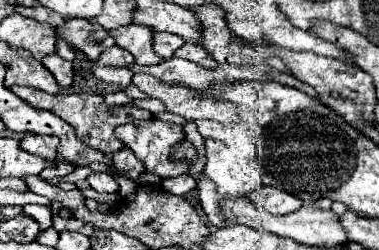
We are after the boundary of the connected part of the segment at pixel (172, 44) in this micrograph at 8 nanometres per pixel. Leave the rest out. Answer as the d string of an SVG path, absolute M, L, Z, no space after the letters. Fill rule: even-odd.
M153 33L153 49L161 59L171 59L173 53L183 45L185 41L177 35L169 33Z

